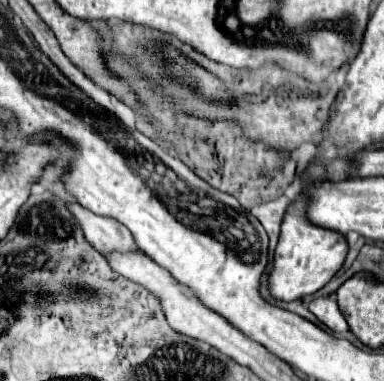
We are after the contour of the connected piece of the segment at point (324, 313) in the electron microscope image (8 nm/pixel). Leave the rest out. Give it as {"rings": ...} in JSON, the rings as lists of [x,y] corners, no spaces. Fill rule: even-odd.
{"rings":[[[319,297],[319,299],[313,299],[313,301],[309,303],[309,311],[311,311],[323,325],[327,325],[331,331],[333,331],[333,329],[339,329],[339,323],[341,323],[341,333],[349,329],[343,313],[341,313],[339,307],[337,307],[335,297]]]}

